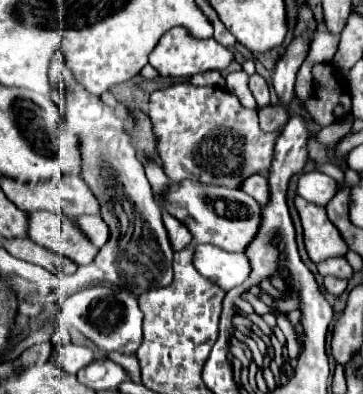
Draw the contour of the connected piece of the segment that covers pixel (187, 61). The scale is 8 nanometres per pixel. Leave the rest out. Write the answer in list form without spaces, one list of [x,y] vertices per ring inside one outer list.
[[[176,27],[164,33],[164,37],[158,41],[156,49],[152,49],[148,59],[150,59],[150,65],[156,67],[164,77],[192,77],[204,71],[224,71],[234,61],[234,53],[212,37],[196,41],[196,37],[192,37],[186,29]]]

